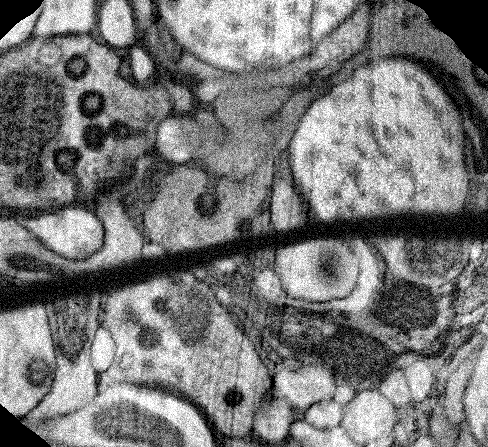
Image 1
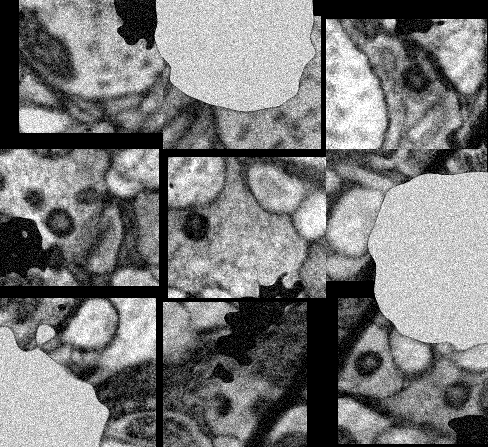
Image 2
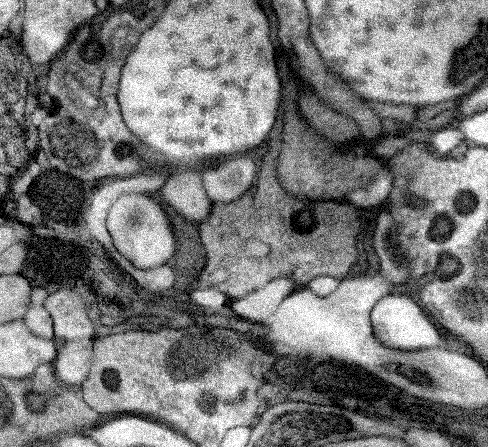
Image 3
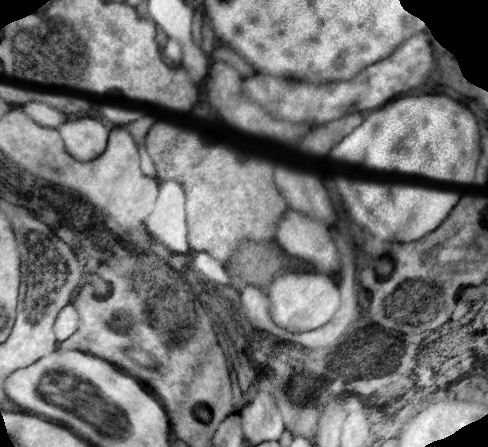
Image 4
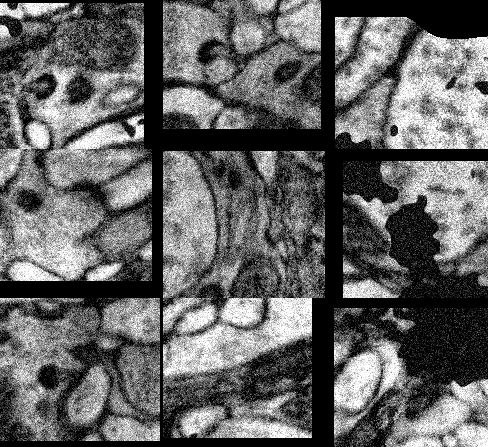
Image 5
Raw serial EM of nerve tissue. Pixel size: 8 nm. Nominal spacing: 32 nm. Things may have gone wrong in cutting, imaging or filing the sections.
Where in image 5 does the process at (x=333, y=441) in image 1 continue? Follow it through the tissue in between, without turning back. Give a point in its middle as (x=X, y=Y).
(x=316, y=28)

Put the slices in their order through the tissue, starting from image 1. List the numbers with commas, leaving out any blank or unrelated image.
1, 3, 2, 4, 5

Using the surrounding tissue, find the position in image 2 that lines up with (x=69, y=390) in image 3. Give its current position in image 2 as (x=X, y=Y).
(x=419, y=380)

